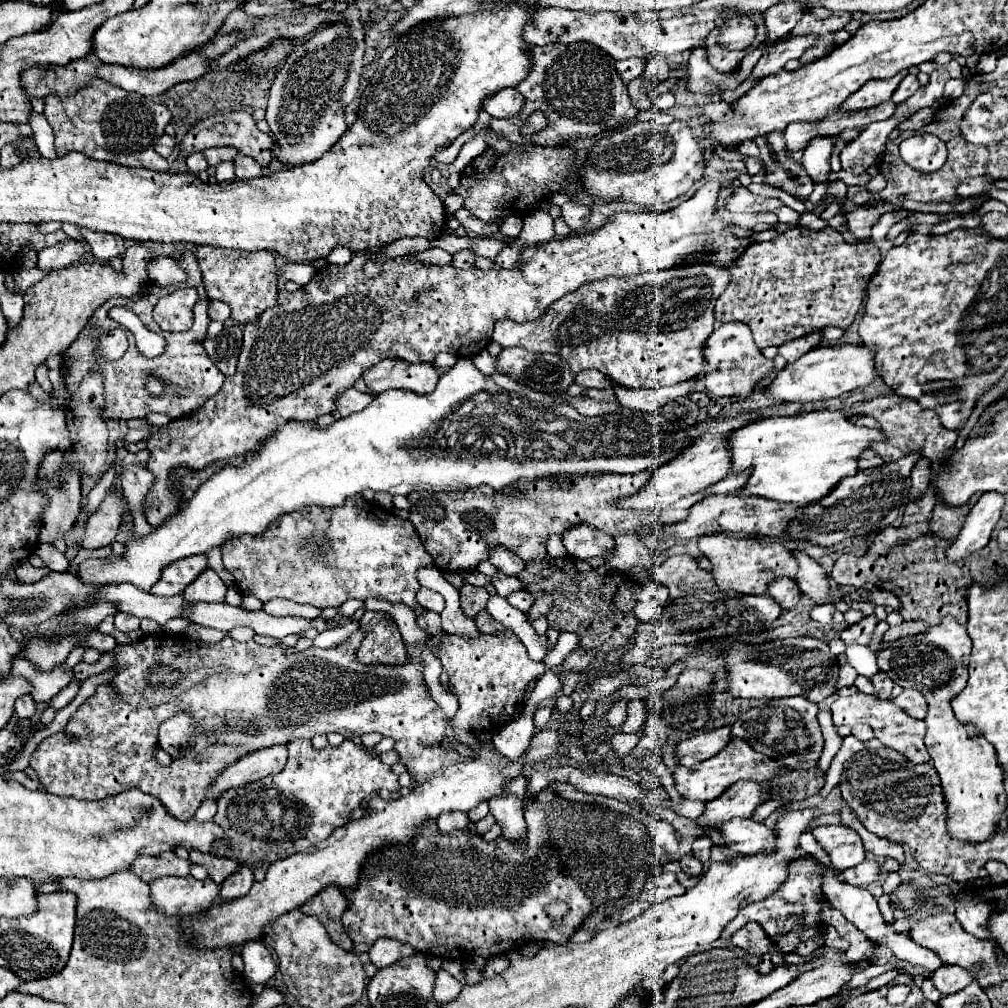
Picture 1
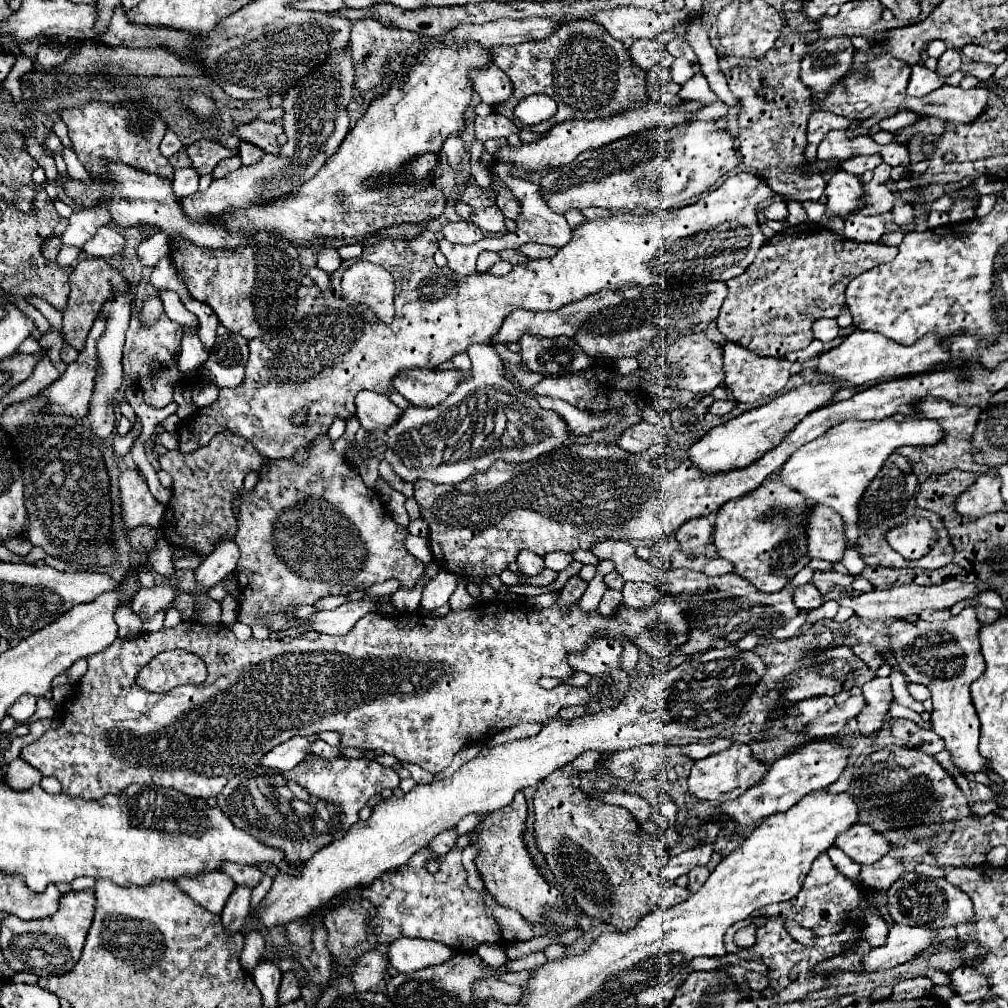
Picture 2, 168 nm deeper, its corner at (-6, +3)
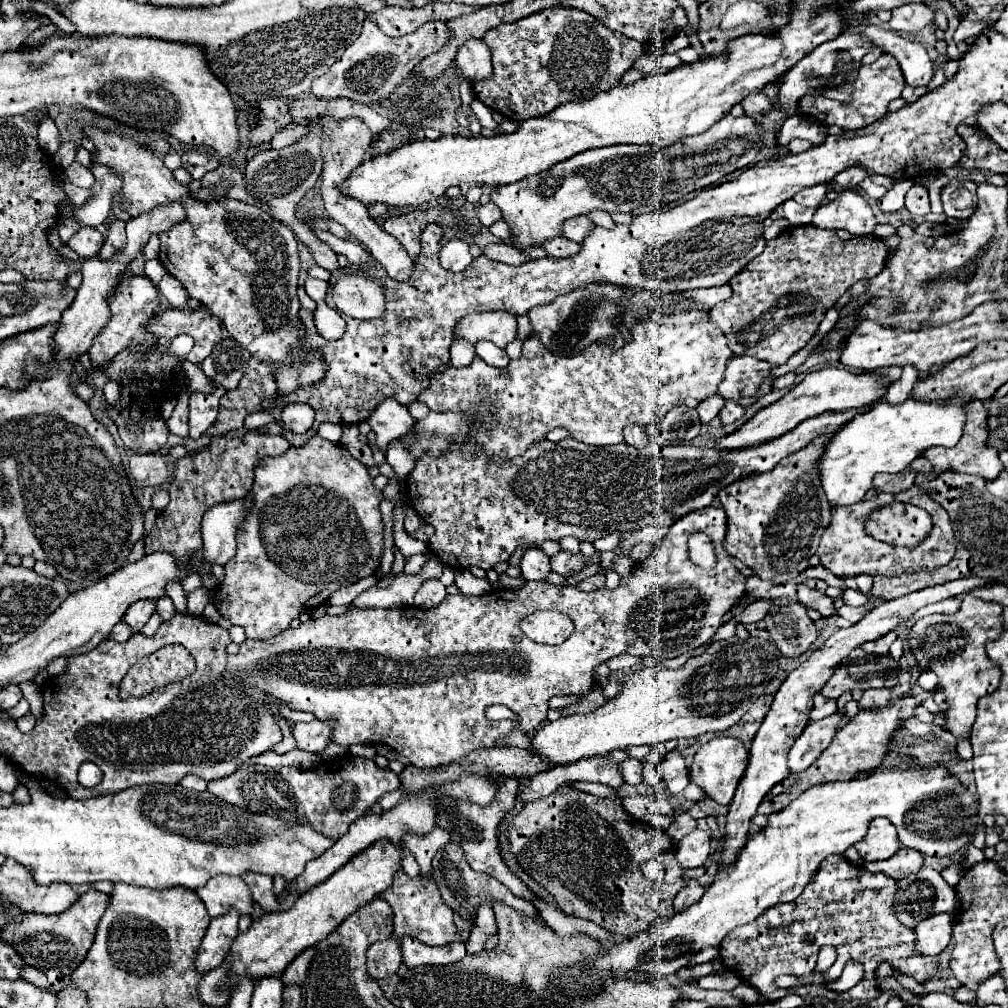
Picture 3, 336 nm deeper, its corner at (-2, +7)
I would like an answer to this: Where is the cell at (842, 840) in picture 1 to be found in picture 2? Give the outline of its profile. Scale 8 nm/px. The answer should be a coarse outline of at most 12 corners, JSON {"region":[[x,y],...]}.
{"region":[[867,825],[837,835],[835,845],[859,865],[875,863],[891,849]]}

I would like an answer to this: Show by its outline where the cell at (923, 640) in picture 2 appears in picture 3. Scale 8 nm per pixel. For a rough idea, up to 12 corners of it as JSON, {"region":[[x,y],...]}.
{"region":[[967,595],[955,615],[907,635],[939,677],[947,729],[969,737],[977,699],[1001,671],[985,643],[1005,629],[999,603]]}

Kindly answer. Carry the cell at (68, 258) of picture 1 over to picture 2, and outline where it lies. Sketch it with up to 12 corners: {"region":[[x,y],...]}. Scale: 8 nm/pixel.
{"region":[[103,207],[69,217],[61,243],[79,247],[111,223]]}

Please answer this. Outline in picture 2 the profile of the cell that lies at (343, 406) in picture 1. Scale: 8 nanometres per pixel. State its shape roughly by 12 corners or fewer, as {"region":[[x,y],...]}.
{"region":[[361,391],[355,397],[359,423],[385,431],[401,415],[387,395]]}

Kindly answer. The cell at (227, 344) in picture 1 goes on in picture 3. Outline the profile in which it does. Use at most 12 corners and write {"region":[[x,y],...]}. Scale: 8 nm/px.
{"region":[[223,339],[201,369],[215,387],[235,389],[251,353]]}

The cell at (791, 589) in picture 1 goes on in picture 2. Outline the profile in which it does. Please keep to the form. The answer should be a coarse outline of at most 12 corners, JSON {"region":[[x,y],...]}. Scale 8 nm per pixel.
{"region":[[813,583],[795,589],[793,603],[799,609],[823,605]]}

